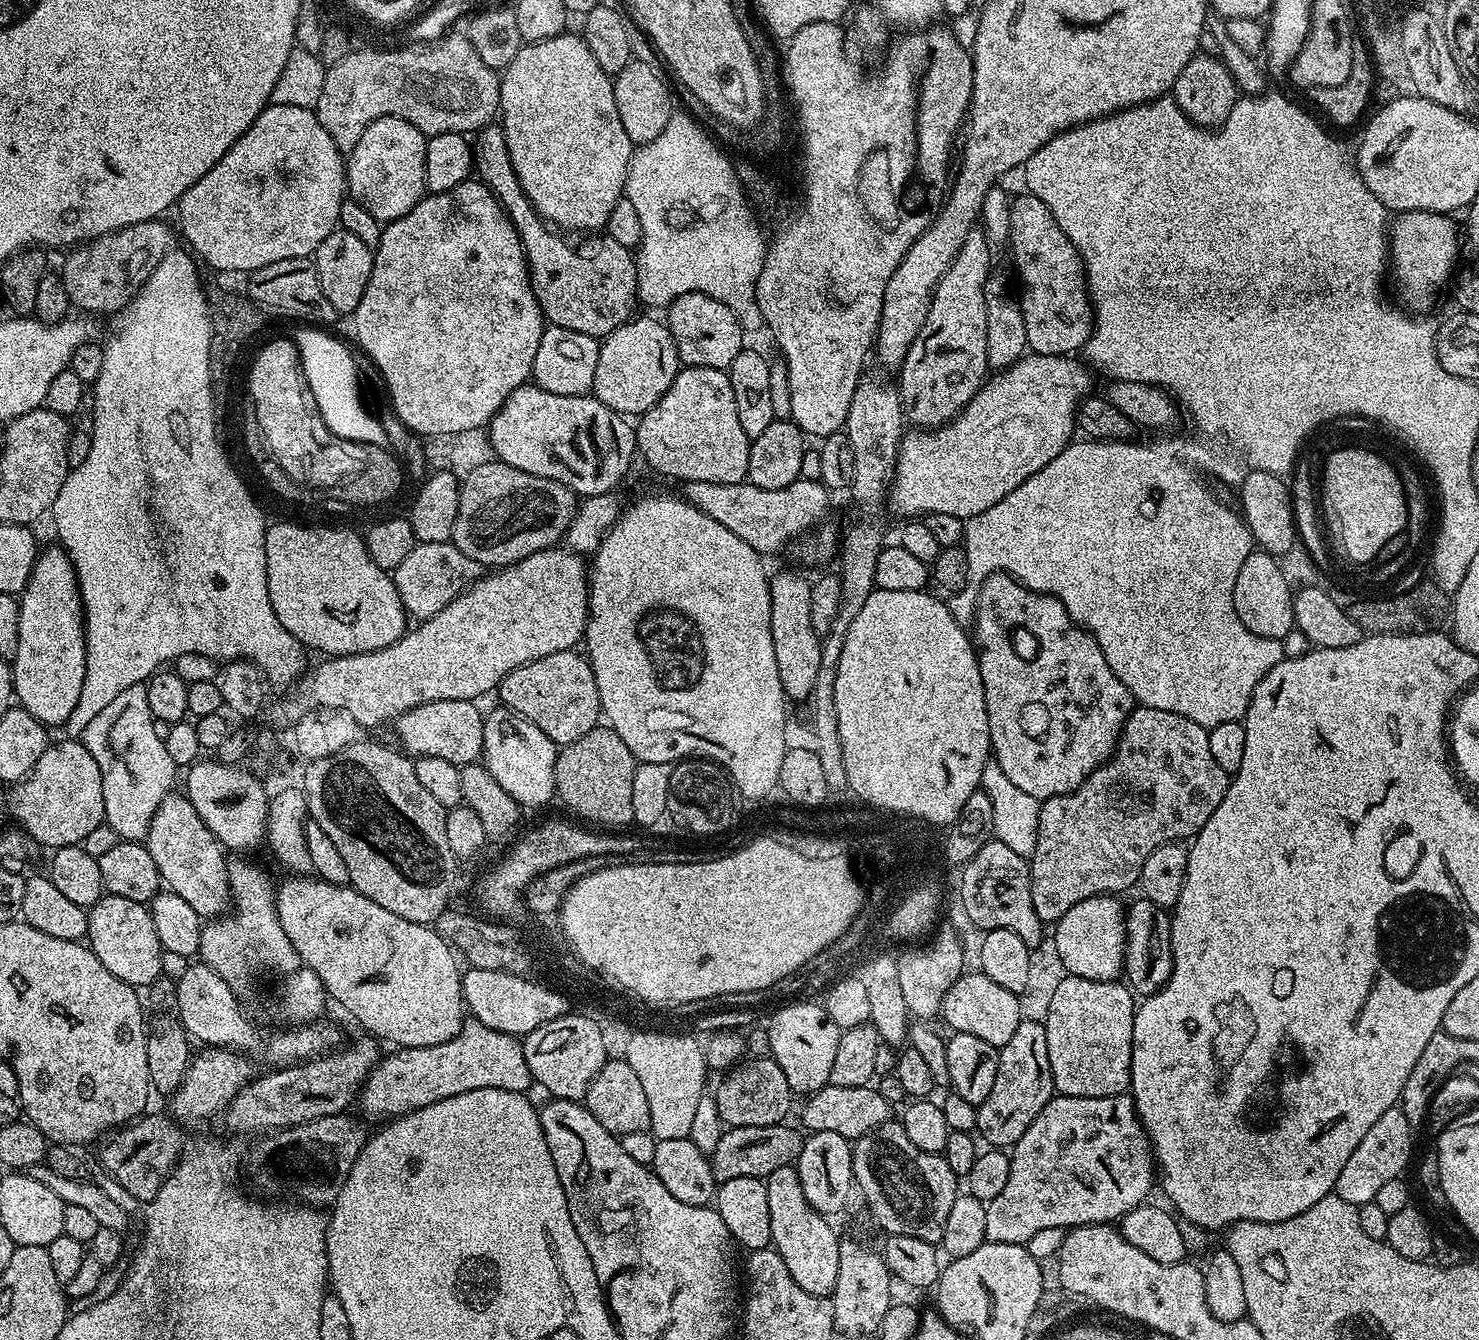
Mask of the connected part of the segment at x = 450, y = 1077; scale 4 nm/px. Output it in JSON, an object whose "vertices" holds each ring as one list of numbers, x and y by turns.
{"vertices":[[471,1018,465,1019,464,1027,450,1042,419,1050,396,1050,393,1053,393,1056,385,1055,377,1060,372,1073,364,1080,358,1108,360,1104,365,1117,399,1118,470,1090,493,1088,527,1093,528,1087,534,1084,526,1066,521,1041,505,1032,490,1030,482,1022]]}

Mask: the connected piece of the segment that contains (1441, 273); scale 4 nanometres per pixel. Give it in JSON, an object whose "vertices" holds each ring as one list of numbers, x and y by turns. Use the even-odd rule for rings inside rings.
{"vertices":[[1402,212,1390,224,1390,268,1396,271,1399,303,1413,314,1424,314,1440,287,1451,281,1458,264,1461,233,1451,215,1443,212],[1453,267,1453,268,1452,268]]}

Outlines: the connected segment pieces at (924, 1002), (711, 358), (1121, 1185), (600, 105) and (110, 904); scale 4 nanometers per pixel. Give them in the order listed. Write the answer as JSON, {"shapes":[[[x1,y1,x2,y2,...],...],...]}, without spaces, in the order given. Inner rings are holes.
{"shapes":[[[942,926,937,927,923,944,924,948,912,948,909,952,899,954,897,959,899,987,902,989,907,1015,917,1021,932,1022,934,1018,940,1016,942,998,946,990,950,990,954,981,966,971,964,944,954,929]],[[701,292,682,294,673,304,669,304,666,309,666,323,674,338,681,365,689,368,727,370,746,346,746,333,734,310,718,302,718,298,710,298]],[[1053,1095,1042,1114,1030,1122,1026,1134,1010,1149,1010,1179,1002,1194,986,1204,986,1241,1027,1245,1040,1232,1071,1230,1084,1224,1112,1224,1145,1203,1149,1199,1148,1191,1157,1180,1152,1144,1131,1095,1102,1098]],[[561,34,554,38,545,40,533,40,520,45,518,54,514,60,505,66,500,76,500,111,499,115,504,116,502,127,506,138,506,150,510,162,516,171,518,182,522,190,530,198,530,202,536,207,536,213,549,225,568,232,584,232,580,234,592,234,595,228,603,229,608,223,610,214,616,203,625,195,624,184,628,181,628,163,632,160,634,145,631,138,626,134,626,126,622,126,622,118,618,118,618,106,614,102,613,77,603,72,602,66,598,64,590,46,584,41,583,35,568,36]],[[105,894,87,909,87,914,86,943,114,978,122,978,122,982,133,986,149,986,162,975,160,967,166,956,158,942,158,930,154,930,152,913,145,905]]]}

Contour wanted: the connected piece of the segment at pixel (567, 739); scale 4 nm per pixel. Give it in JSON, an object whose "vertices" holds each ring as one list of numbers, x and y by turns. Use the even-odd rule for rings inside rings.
{"vertices":[[579,651,559,652,558,654,546,654,546,658,538,658,529,664,518,666,510,674,504,676,498,689,499,703,505,708,512,709,522,718,526,718,542,734,551,738,557,746,563,746,582,738,582,734,590,734,601,723,600,695,598,694,598,682,594,678,594,670,591,664]]}

